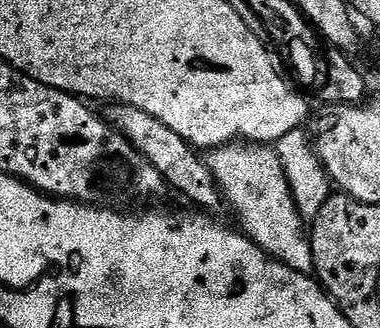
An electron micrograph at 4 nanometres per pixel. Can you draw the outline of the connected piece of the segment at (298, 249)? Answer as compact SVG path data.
M250 142L225 144L221 148L210 149L205 159L213 178L219 183L224 201L239 215L242 231L252 242L263 248L285 266L295 272L314 273L313 250L305 227L303 215L293 202L281 158L274 147Z

